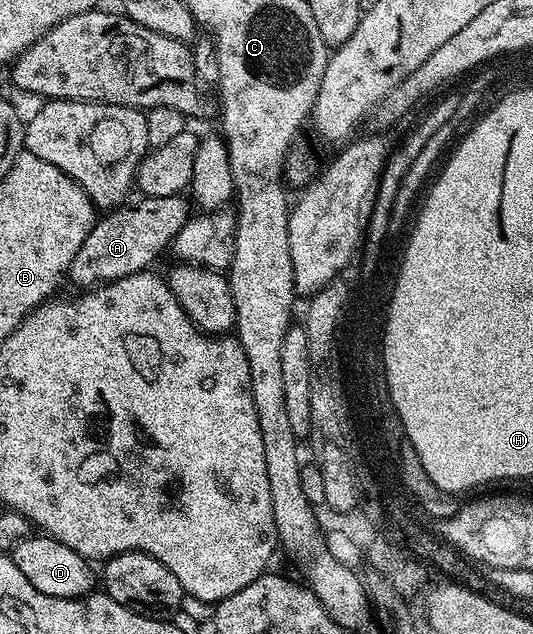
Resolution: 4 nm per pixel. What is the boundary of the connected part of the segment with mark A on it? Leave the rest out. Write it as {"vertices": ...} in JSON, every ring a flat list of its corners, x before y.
{"vertices":[[178,194,156,198,143,196,138,200,140,202,136,206,124,204,104,213,89,236,85,236,85,244,81,244,77,256,73,256,69,271,69,282,71,278,72,284,79,286,75,288,91,288,96,284,115,282,118,278,141,274,154,267,151,265,158,260,159,253,174,243,177,232,185,228,188,218,193,214,188,199]]}

